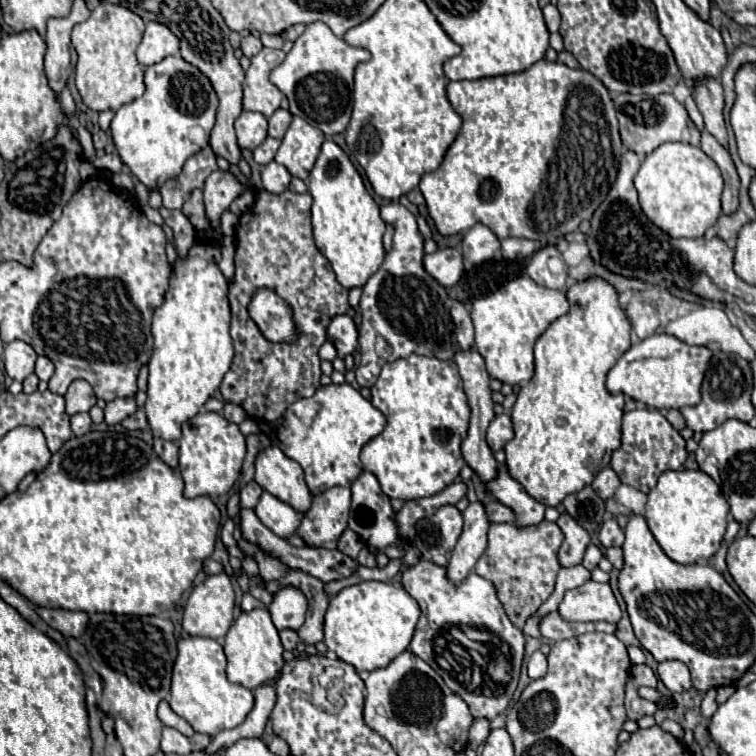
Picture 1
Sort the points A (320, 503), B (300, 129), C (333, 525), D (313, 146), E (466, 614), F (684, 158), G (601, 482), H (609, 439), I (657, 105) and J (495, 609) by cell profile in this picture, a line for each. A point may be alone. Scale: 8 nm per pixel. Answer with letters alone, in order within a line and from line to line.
A C
B D
E J
F
G
H
I

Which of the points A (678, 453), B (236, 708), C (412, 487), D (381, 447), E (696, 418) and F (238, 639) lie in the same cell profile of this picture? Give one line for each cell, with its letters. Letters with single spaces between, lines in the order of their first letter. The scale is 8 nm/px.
A
B
C D
E
F

